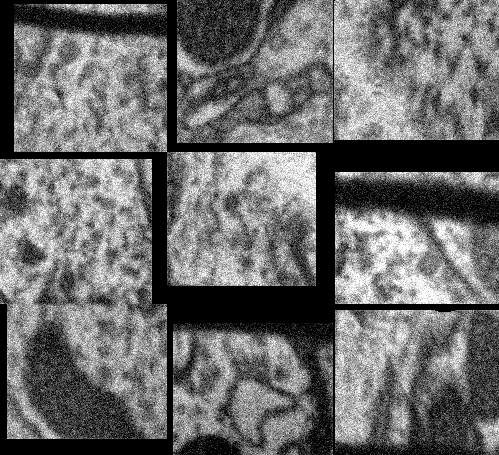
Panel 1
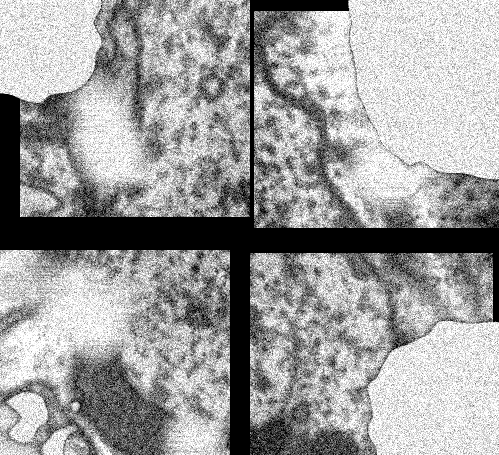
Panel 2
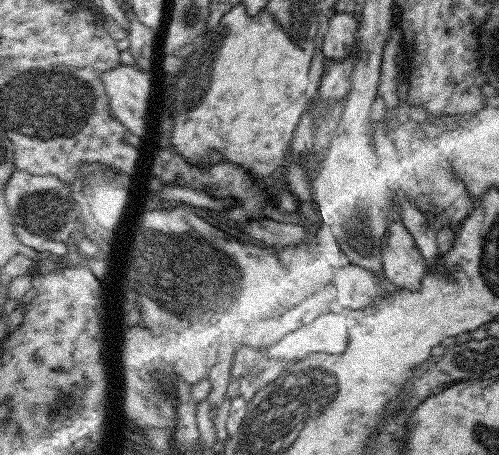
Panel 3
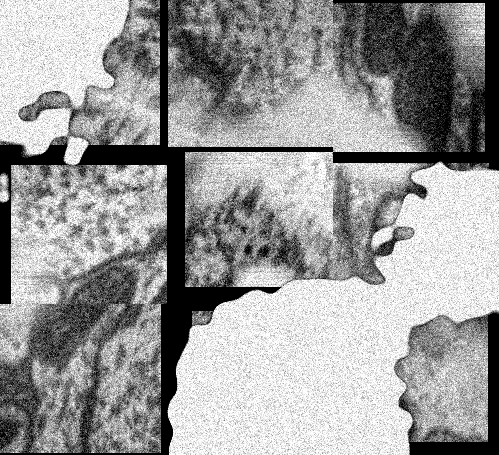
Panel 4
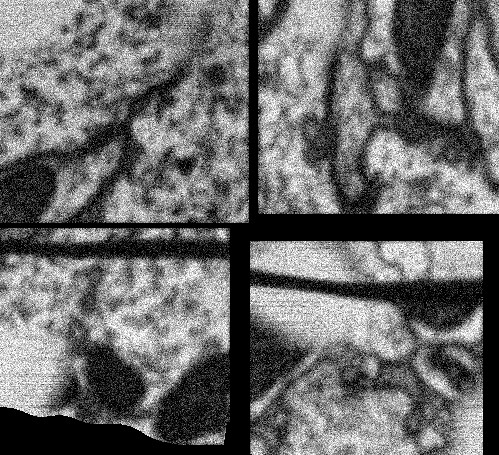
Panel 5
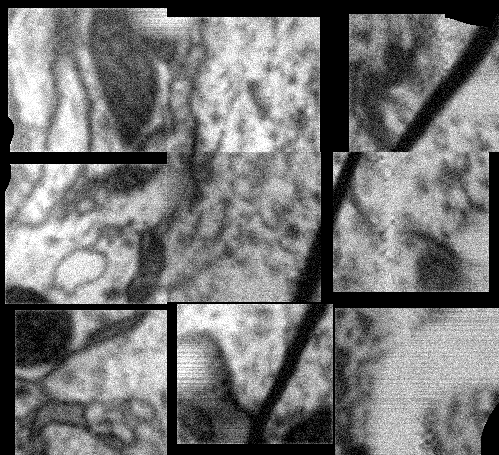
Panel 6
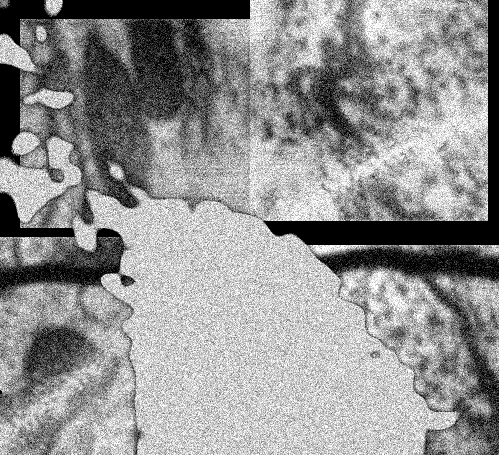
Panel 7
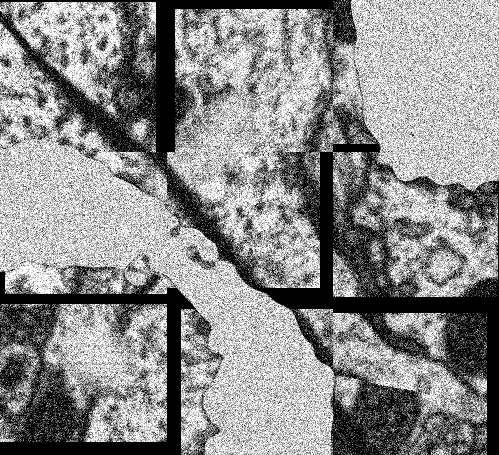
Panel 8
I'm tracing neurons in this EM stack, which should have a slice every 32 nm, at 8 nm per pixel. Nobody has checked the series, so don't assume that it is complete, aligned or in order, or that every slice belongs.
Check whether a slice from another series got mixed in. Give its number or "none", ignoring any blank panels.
3

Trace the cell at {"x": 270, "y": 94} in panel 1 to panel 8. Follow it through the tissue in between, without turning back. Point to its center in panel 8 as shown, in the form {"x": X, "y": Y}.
{"x": 466, "y": 433}

